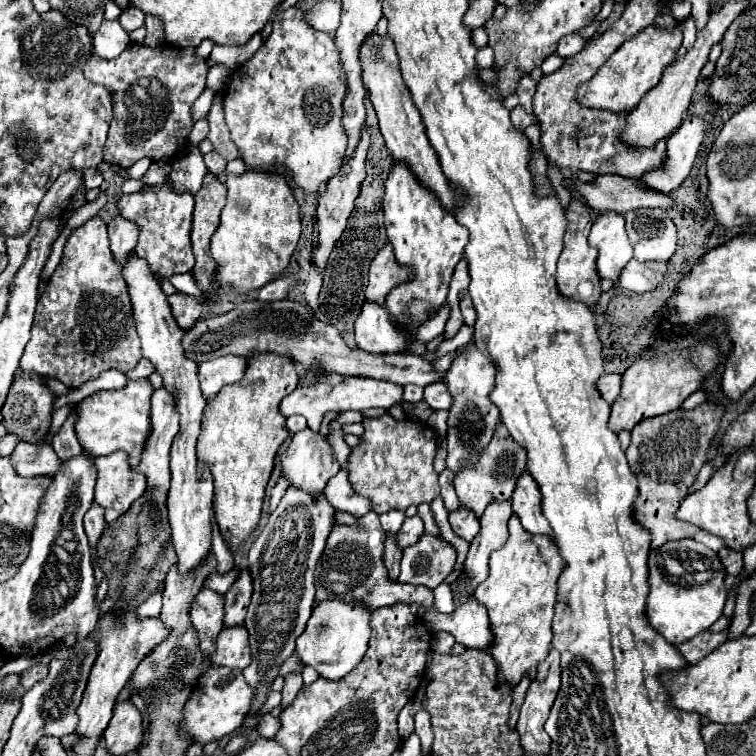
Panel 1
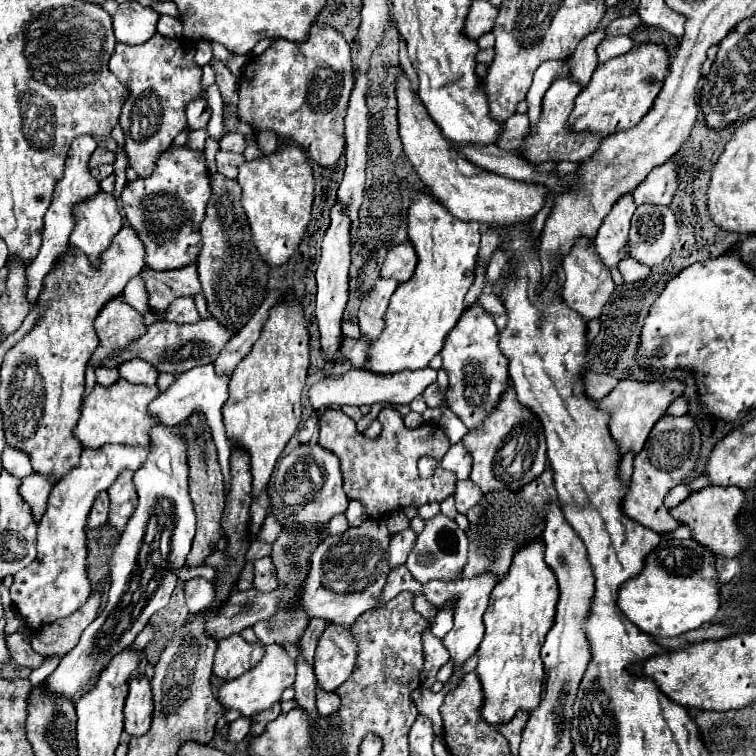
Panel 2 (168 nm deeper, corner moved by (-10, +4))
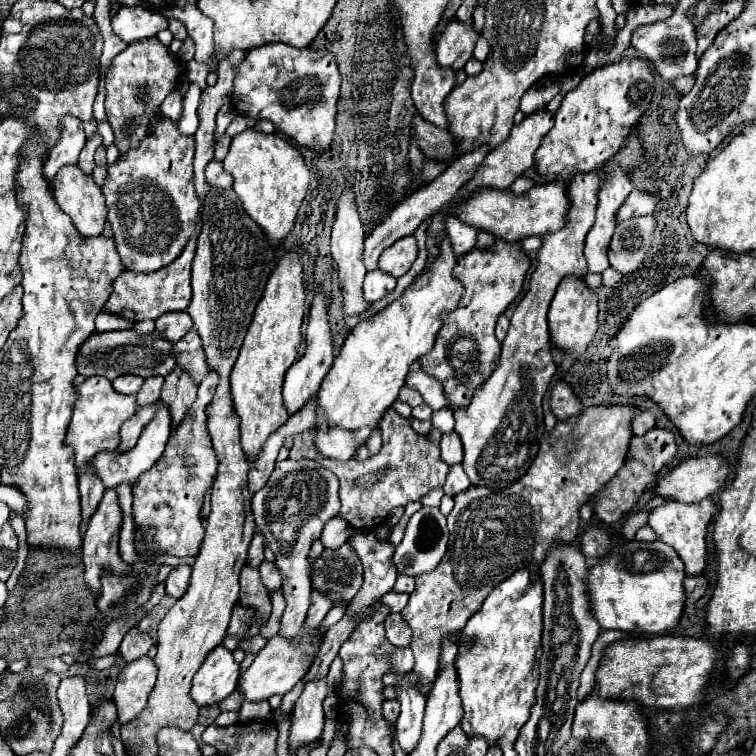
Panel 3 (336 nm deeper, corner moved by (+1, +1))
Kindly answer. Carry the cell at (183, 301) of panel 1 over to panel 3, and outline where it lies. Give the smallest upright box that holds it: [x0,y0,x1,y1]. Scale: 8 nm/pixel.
[156,311,192,341]

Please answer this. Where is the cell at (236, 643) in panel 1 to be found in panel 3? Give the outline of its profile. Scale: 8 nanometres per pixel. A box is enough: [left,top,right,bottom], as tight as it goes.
[190,645,240,707]

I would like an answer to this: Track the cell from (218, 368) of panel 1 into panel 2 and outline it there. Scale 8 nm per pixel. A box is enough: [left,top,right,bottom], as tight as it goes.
[149,364,231,488]

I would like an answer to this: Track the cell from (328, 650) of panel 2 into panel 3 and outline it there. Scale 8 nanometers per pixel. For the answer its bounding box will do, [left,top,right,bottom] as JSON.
[290,677,332,749]

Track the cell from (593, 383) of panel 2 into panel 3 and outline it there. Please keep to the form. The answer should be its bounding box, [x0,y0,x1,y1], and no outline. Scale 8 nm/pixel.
[550,379,582,419]

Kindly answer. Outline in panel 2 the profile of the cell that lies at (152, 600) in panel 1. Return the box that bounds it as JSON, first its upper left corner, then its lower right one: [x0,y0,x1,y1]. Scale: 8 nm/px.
[130,624,153,651]

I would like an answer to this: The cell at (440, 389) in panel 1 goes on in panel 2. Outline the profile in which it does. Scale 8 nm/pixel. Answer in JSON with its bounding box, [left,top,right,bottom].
[421,384,443,408]

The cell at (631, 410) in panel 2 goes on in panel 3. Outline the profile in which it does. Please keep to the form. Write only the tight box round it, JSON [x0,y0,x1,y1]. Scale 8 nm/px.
[402,405,638,693]

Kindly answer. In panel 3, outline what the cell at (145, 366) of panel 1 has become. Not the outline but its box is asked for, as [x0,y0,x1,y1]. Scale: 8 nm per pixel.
[112,375,144,395]

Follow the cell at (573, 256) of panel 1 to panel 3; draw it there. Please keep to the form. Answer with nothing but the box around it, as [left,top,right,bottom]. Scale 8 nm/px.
[548,277,598,355]

